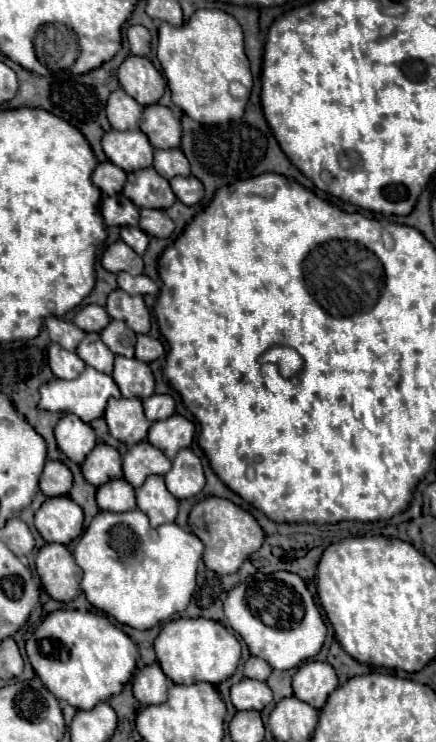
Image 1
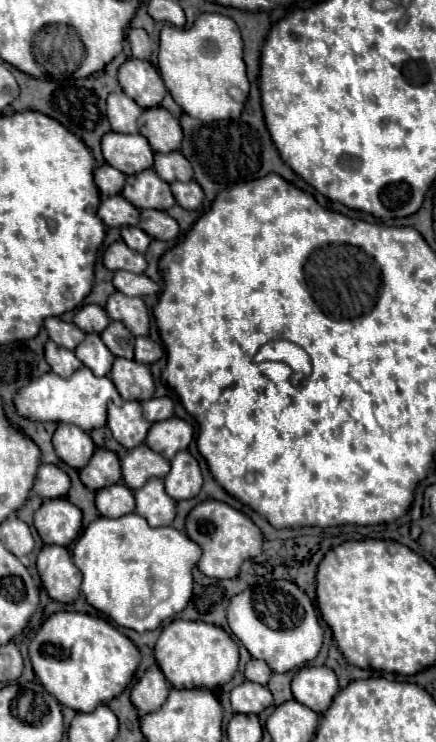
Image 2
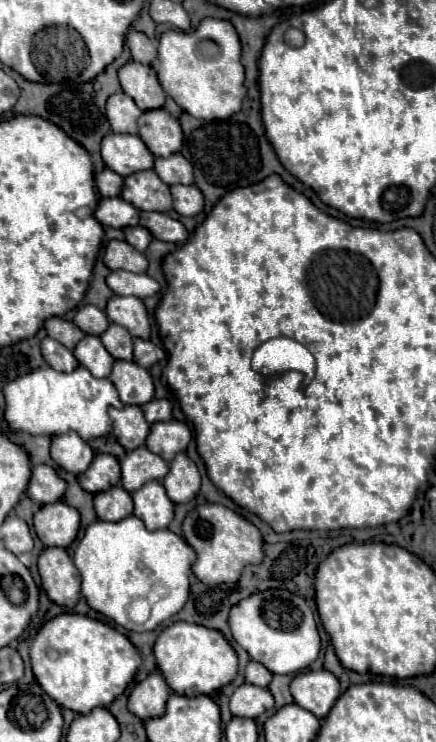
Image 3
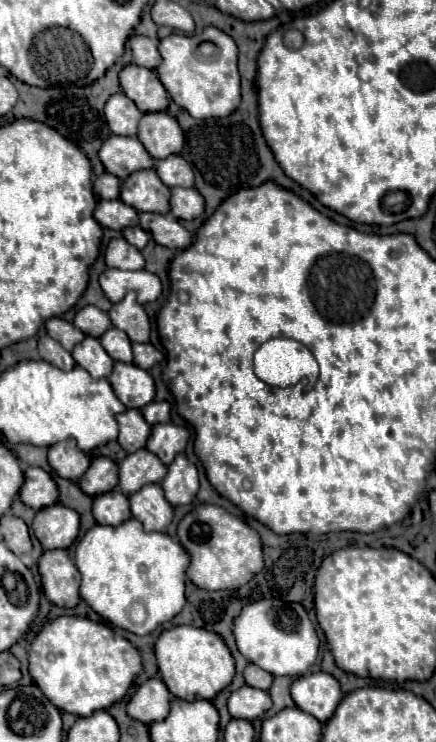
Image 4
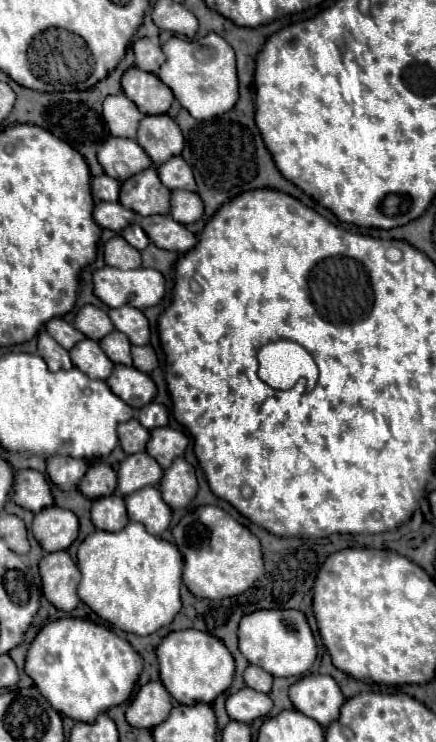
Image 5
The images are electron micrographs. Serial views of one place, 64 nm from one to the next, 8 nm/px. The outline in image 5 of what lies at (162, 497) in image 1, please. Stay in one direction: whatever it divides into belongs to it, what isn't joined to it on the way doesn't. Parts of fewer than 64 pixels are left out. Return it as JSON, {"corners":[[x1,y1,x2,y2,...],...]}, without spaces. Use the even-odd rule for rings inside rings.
{"corners":[[152,486,152,488,136,490,128,496,124,496,124,502,126,502,128,518,132,522,144,524,144,528,148,532,152,532,154,536,160,536,170,526,172,512,164,504,164,500,160,500,158,488]]}

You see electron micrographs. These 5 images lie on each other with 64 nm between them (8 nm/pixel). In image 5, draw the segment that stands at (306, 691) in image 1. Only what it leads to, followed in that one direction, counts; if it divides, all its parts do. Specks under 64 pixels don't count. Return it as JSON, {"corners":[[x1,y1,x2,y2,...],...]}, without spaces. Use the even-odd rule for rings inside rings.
{"corners":[[316,674,294,682,290,688,290,700,296,710,316,720,320,726,328,726,338,720,346,698,332,676]]}

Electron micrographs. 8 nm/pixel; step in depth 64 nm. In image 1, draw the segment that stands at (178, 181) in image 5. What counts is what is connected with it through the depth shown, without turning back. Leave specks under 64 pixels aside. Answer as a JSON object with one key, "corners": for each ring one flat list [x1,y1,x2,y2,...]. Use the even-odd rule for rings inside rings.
{"corners":[[180,148,156,150,154,152,154,168,166,180,170,180,174,176,190,176,190,164,188,164,184,152,180,152]]}

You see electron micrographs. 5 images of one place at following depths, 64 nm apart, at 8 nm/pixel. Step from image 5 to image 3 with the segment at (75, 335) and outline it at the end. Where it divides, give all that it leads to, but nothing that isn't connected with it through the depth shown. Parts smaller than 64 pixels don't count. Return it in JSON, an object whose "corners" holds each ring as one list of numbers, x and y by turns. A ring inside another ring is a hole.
{"corners":[[48,318,46,330,48,330,50,338,64,344,68,350,74,350,74,346,84,338,84,332,80,328,76,328,74,322,68,322,62,318]]}

